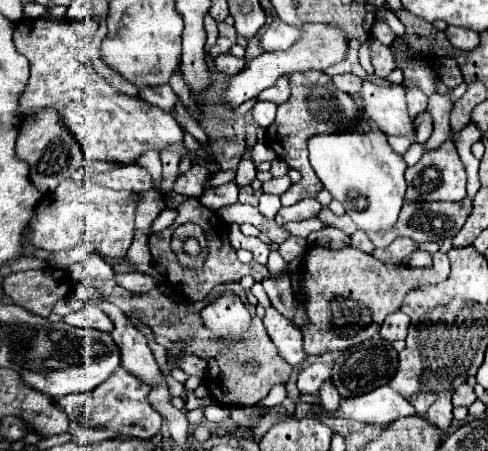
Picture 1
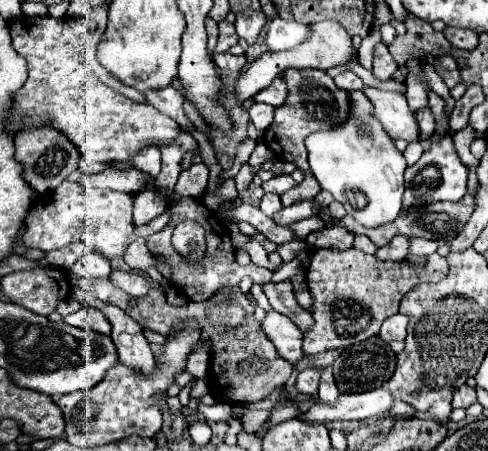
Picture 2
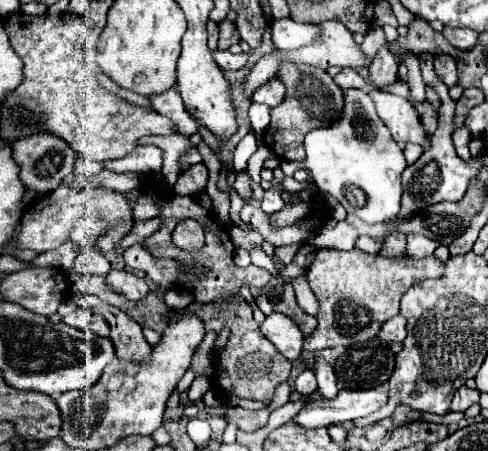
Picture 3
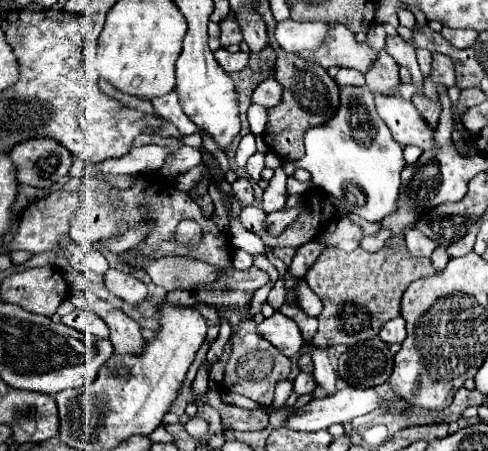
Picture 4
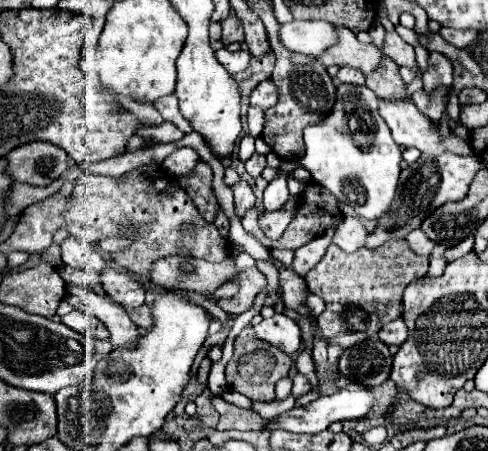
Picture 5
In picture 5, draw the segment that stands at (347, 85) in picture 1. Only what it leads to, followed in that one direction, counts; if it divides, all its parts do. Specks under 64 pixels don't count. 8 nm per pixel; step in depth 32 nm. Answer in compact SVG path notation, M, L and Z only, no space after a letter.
M344 66L344 68L340 68L340 72L338 72L338 76L336 76L336 82L346 82L346 84L364 84L364 74L362 74L358 68Z

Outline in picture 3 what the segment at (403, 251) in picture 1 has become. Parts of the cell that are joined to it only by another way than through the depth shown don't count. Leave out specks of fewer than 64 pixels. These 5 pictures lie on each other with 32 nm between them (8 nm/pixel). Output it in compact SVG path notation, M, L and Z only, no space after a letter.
M390 234L386 240L384 240L384 246L382 246L382 252L390 254L390 256L398 256L400 250L406 250L406 242L404 242L404 234Z

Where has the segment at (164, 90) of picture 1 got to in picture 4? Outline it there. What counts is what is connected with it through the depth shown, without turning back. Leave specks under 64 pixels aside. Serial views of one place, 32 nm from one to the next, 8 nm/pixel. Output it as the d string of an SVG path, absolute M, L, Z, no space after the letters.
M170 92L168 96L156 98L156 100L152 100L152 104L154 104L154 110L156 110L164 120L172 122L184 136L196 132L196 128L192 126L192 122L188 122L186 116L182 116L182 112L180 112L180 102L178 102L176 92Z

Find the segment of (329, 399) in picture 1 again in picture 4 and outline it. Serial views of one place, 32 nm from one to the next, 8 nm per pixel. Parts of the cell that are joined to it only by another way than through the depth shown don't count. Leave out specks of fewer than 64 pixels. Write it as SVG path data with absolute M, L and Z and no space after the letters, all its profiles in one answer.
M326 348L312 350L312 362L314 362L314 376L320 386L328 390L328 394L336 392L336 372L330 364L330 358L326 356Z

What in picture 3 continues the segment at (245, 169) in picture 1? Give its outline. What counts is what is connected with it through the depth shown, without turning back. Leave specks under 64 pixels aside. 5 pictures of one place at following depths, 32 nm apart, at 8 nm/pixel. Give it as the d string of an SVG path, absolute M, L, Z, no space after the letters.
M246 170L244 172L240 172L238 176L236 176L236 182L234 182L234 186L232 186L234 190L236 190L236 194L244 200L244 202L248 202L250 198L252 198L252 186L250 186L250 176L246 174Z

